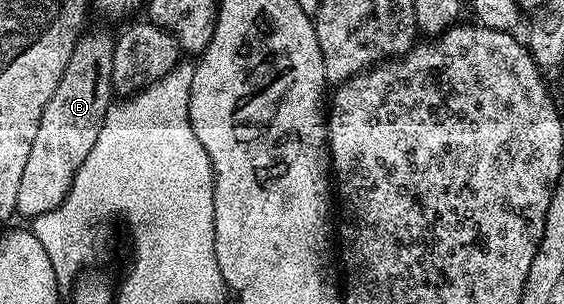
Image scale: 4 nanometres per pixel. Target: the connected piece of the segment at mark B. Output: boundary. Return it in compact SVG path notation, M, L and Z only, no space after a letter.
M89 32L78 37L72 50L72 58L68 58L68 66L64 66L64 74L60 74L60 82L42 111L36 139L32 142L28 162L24 165L24 174L20 178L20 190L16 194L16 212L19 217L22 215L45 218L61 209L80 166L84 166L84 158L88 158L92 145L100 135L100 126L104 126L106 111L112 103L110 75L115 37L106 32Z

